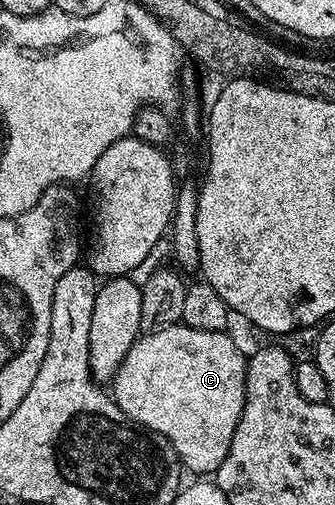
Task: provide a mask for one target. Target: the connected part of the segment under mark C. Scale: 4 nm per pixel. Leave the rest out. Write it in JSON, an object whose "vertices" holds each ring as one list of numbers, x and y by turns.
{"vertices":[[180,322,138,335,131,350,127,350,127,358,123,358,112,378,112,399,117,408,127,414,127,418,150,432,163,434,188,471,190,468,193,472,216,473,223,458,227,458,227,450,231,450,231,438,235,438,235,426,239,426,245,405,247,356,241,353,239,345,225,331,195,330]]}

